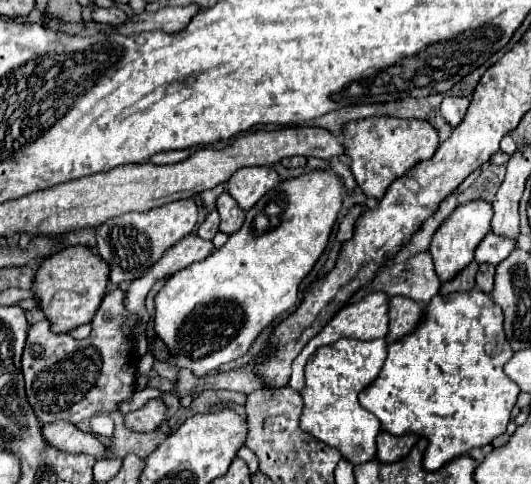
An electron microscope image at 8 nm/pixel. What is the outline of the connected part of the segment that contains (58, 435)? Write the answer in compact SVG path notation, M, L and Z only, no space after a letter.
M54 422L54 424L44 424L42 434L46 442L52 446L66 450L66 452L84 452L94 458L106 458L106 452L102 448L102 442L94 434L86 434L78 430L74 424L68 422Z

